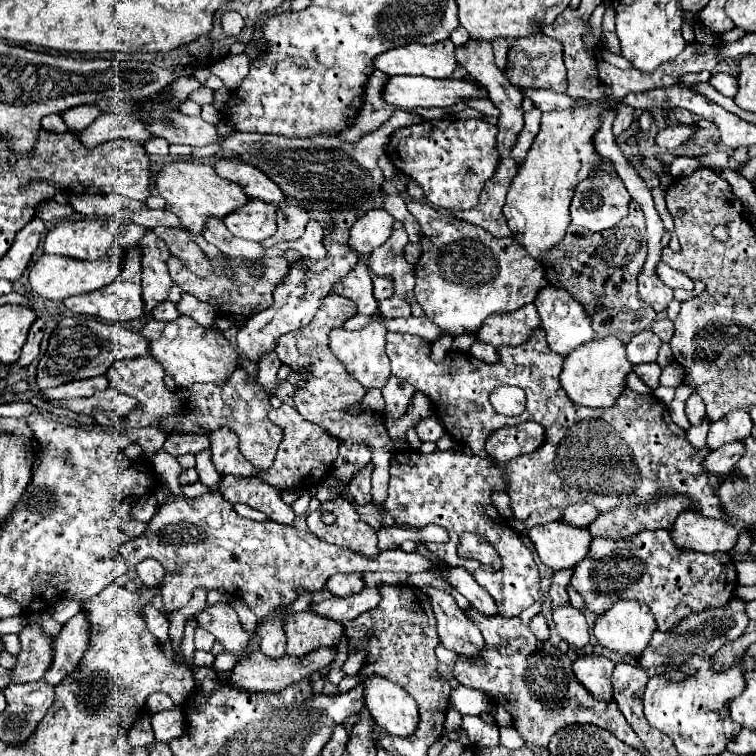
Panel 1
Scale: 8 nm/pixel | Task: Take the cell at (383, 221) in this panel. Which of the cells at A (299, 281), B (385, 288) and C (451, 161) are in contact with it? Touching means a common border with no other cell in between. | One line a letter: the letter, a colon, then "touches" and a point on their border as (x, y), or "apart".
A: touches (349, 236)
B: apart
C: apart

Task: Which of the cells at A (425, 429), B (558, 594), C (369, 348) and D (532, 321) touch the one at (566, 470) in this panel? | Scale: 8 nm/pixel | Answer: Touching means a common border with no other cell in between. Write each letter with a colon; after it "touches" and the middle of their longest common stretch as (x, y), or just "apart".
A: touches (441, 421)
B: apart
C: touches (386, 353)
D: touches (519, 342)

